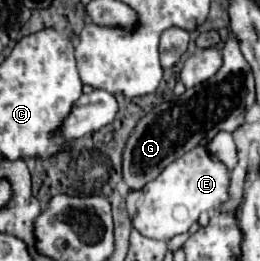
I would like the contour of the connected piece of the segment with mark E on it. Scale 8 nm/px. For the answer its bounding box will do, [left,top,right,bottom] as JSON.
[127,145,229,241]

